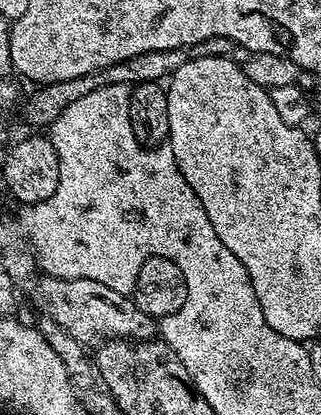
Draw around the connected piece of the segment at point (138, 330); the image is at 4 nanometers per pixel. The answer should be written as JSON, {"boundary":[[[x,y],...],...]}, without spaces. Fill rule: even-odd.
{"boundary":[[[69,279],[69,287],[73,287],[73,327],[68,327],[65,332],[82,345],[97,345],[110,337],[134,341],[152,339],[158,334],[158,320],[143,313],[143,309],[136,307],[130,296],[115,293],[115,289],[102,285],[100,281]]]}

